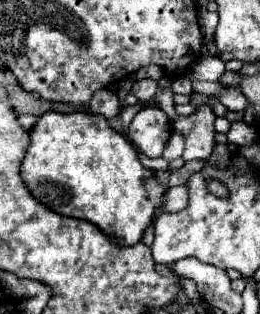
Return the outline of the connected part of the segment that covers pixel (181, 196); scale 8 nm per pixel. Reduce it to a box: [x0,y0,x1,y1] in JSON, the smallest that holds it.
[164,187,188,211]

